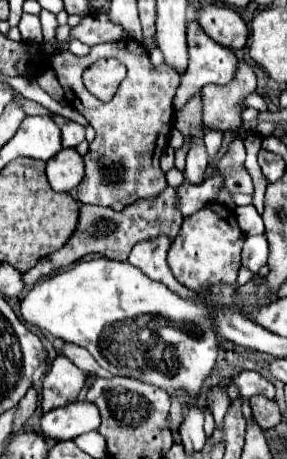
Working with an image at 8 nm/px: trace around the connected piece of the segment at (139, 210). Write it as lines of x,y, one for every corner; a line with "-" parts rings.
166,187
156,197
138,199
136,203
128,205
124,211
114,211
114,209
96,207
96,205
82,205
78,229
72,235
72,239
64,245
64,249
48,255
48,259
44,259
40,265
32,267
32,271
26,271
22,275
22,281
24,281
24,285
30,287
30,285
38,283
40,279
52,275
54,271
76,263
78,259
82,259
88,253
98,253
98,255
104,255
108,259
126,261
132,247
144,239
150,239
152,235
164,233
168,237
176,237
180,231
180,223
182,223
182,213
178,211
178,191
172,187

